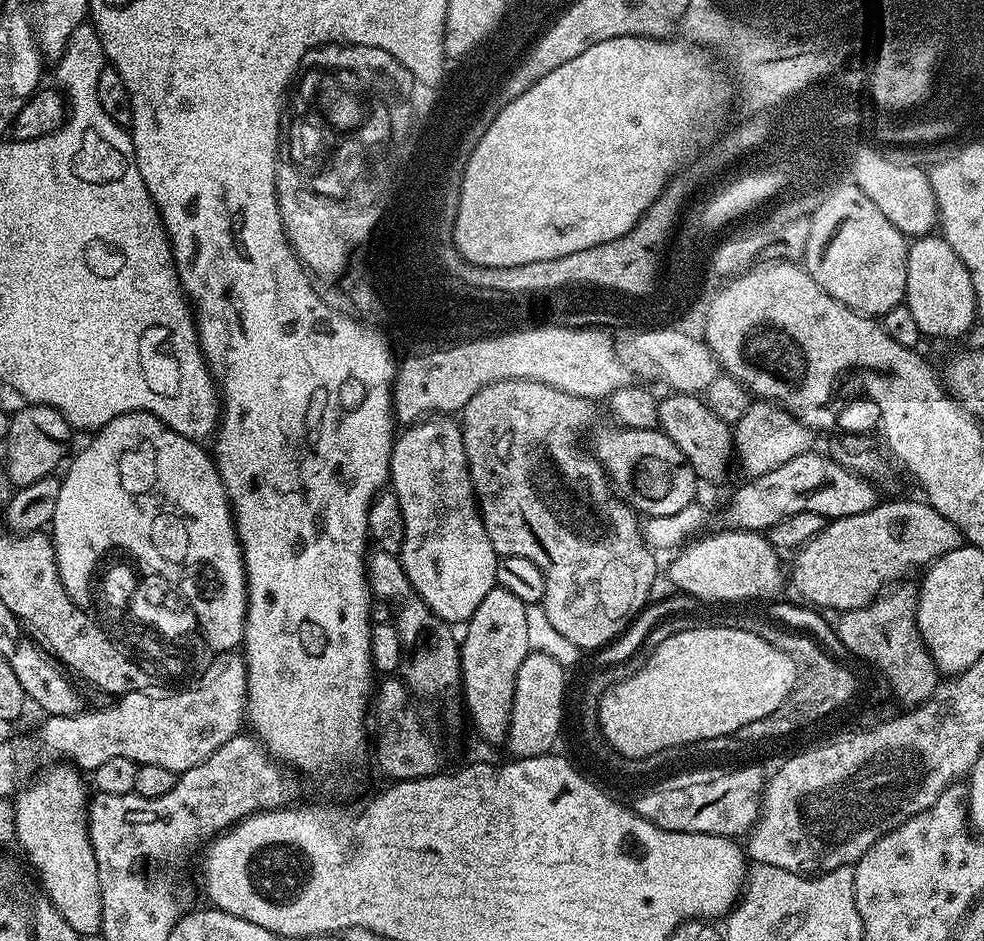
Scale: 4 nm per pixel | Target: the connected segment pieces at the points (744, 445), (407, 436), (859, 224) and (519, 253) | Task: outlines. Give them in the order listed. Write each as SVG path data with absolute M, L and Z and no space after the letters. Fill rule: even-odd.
M757 399L734 425L734 456L738 464L749 472L747 475L755 478L770 474L770 470L778 470L778 466L790 462L790 458L798 458L798 454L813 451L812 436L813 429L807 428L785 408Z
M425 418L399 433L392 445L392 467L390 488L395 492L402 506L404 519L404 541L398 553L400 564L406 570L406 578L420 599L438 614L438 618L449 624L459 625L459 620L468 622L478 610L479 603L496 583L496 561L494 546L486 534L484 521L480 519L480 509L476 502L476 492L472 489L472 479L468 473L468 459L464 453L464 434L459 423L452 418Z
M847 182L841 188L836 188L816 208L816 213L810 216L810 238L806 238L806 250L804 251L803 267L808 269L810 278L830 294L838 302L845 304L850 310L859 312L860 315L869 318L883 318L894 306L898 306L904 300L906 290L906 262L908 261L908 245L903 232L899 232L862 194L862 190L855 183Z
M615 36L606 42L582 50L578 58L570 58L563 66L558 66L546 74L526 94L514 98L484 129L476 149L466 157L460 178L460 200L454 204L454 227L451 239L460 255L470 264L483 268L509 268L522 266L526 262L546 262L575 254L577 250L590 250L599 244L617 240L626 234L642 218L642 214L656 201L658 194L672 179L680 164L688 156L688 144L692 144L704 132L708 124L708 112L716 108L716 80L712 68L704 64L703 51L689 46L679 39L652 39L650 36Z

